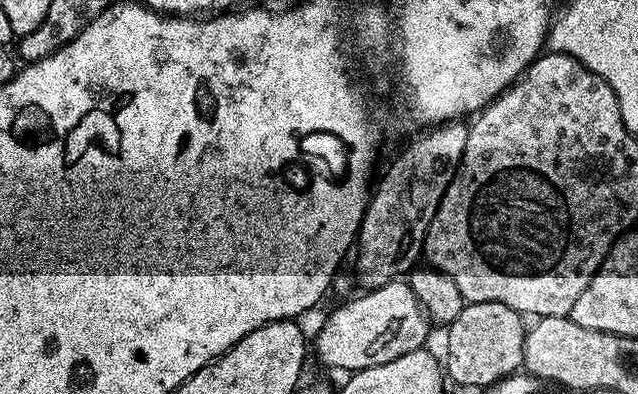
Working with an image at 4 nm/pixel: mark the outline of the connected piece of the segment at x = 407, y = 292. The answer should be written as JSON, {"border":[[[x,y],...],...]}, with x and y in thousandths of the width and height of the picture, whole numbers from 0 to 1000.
{"border":[[[618,713],[574,736],[542,769],[534,769],[516,799],[516,812],[497,840],[497,901],[516,931],[530,931],[539,947],[607,926],[632,896],[658,891],[668,878],[676,822],[666,807],[650,744],[639,716]]]}

